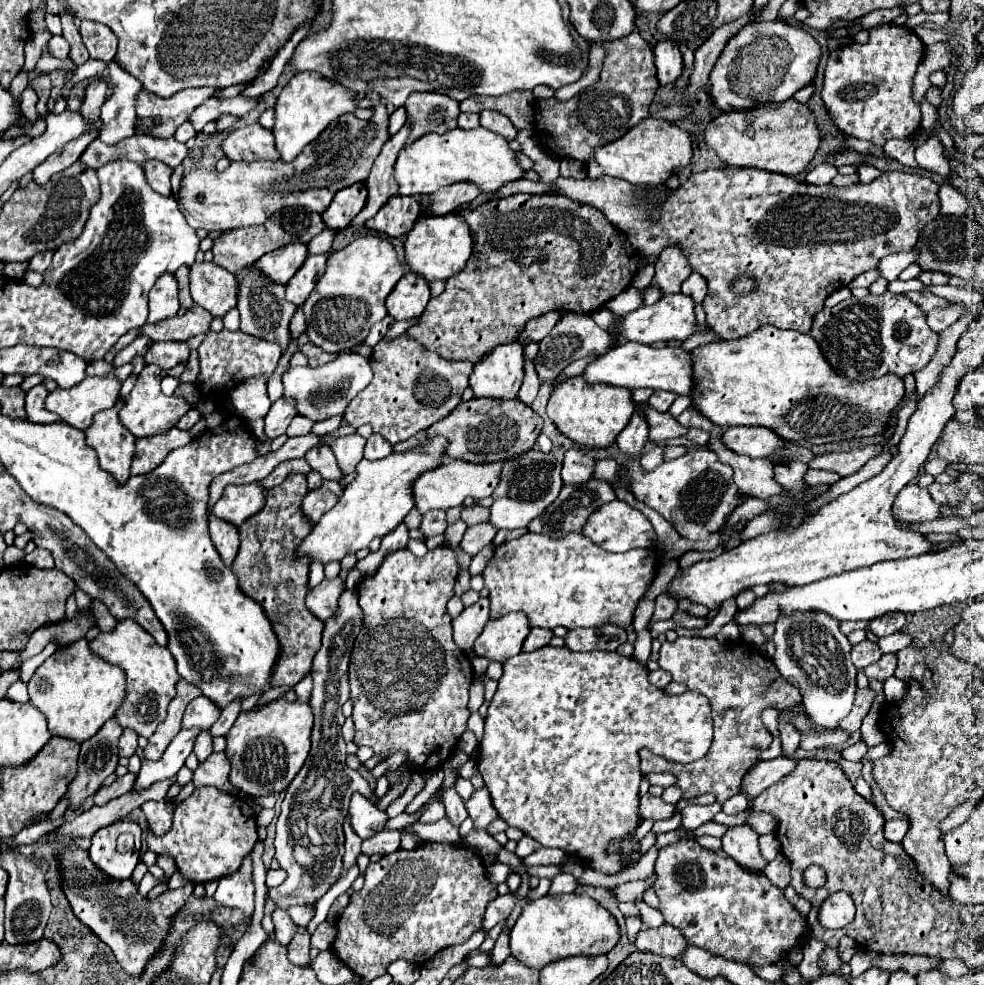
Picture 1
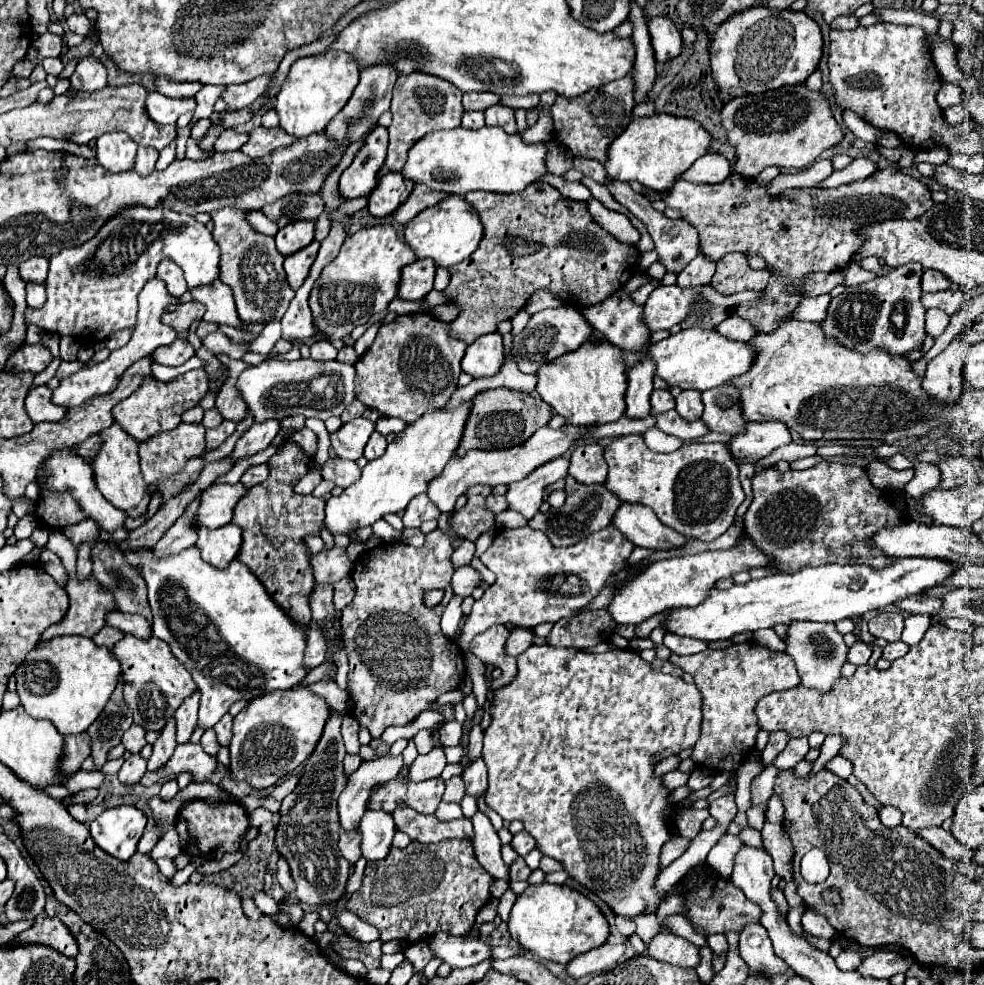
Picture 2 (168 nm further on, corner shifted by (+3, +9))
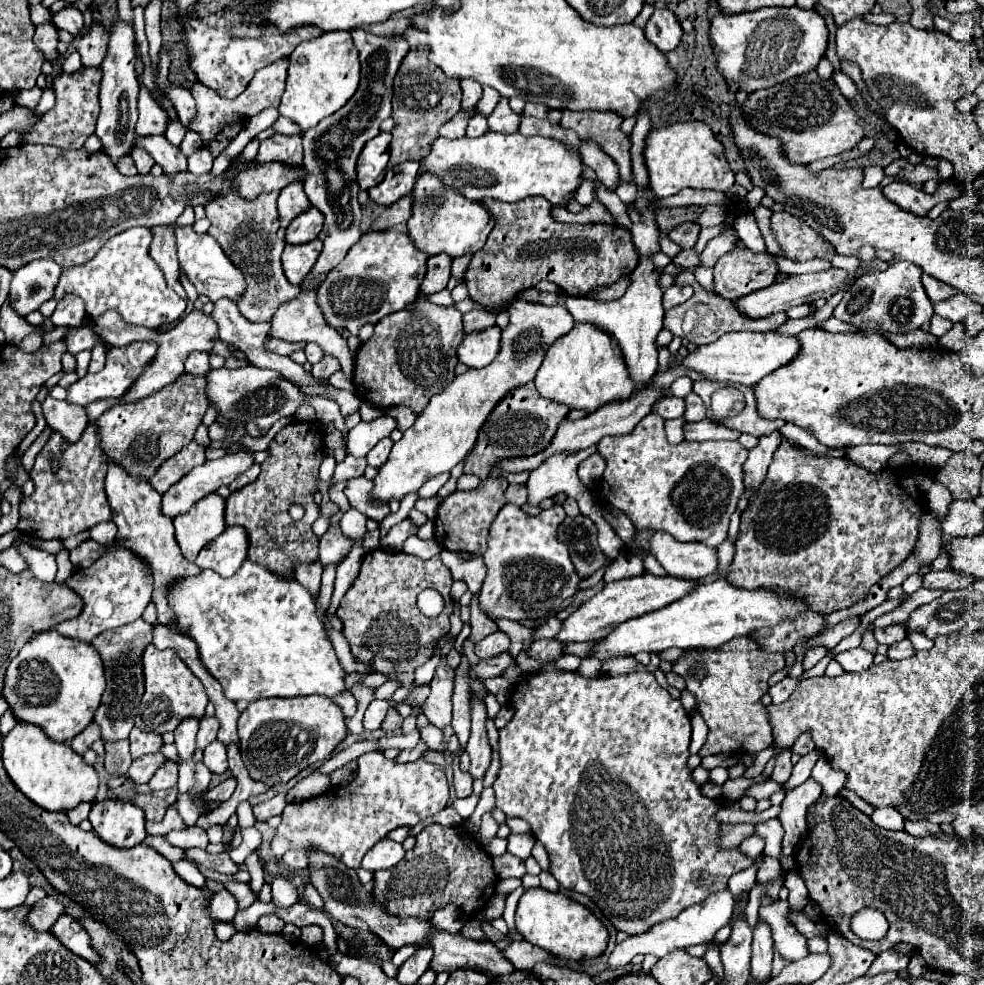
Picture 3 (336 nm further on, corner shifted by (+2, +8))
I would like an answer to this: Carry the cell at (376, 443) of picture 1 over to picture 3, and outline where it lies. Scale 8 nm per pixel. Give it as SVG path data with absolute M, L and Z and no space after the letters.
M388 437L388 439L384 439L384 441L378 441L378 445L366 455L366 459L368 459L368 465L372 465L372 467L382 467L384 465L384 461L388 461L388 455L390 455L390 449L392 449L392 439Z

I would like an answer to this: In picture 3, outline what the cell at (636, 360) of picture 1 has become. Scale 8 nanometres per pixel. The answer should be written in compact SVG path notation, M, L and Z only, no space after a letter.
M776 331L770 333L726 333L712 345L698 347L696 353L690 353L684 359L684 367L696 369L704 373L708 381L726 381L726 383L742 383L756 385L762 377L776 371L778 367L788 365L800 353L800 343L796 335L782 335Z

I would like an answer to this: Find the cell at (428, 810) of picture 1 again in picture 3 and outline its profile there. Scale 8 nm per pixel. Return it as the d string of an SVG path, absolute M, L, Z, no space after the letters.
M380 751L366 753L358 759L356 777L348 785L338 789L334 787L318 797L286 805L282 813L282 823L278 825L272 841L272 853L280 859L290 849L318 849L326 855L336 857L346 867L358 869L362 857L366 855L366 851L372 849L372 845L376 845L376 841L380 841L396 827L412 827L424 821L426 817L436 815L446 807L446 803L448 803L448 781L438 765L428 763L424 759L418 759L414 763L396 763L392 759L386 759Z

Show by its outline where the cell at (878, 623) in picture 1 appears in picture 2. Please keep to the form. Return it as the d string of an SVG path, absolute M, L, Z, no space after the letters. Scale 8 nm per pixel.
M895 610L877 612L877 616L869 620L869 632L875 638L885 638L887 642L899 640L903 632L903 614Z

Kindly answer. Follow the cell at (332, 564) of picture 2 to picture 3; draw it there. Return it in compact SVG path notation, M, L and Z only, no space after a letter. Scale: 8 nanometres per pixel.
M340 523L328 527L328 531L320 537L320 561L322 565L340 563L352 549L352 539L342 535Z

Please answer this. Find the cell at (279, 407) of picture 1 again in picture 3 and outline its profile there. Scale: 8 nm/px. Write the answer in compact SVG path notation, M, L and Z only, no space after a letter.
M238 451L238 453L230 453L230 455L224 455L220 459L214 459L214 461L206 461L202 463L200 467L192 469L186 477L182 477L176 485L172 485L164 495L162 495L162 513L170 519L186 513L190 509L190 505L194 505L196 501L200 501L202 497L210 495L210 493L216 493L220 485L228 485L232 483L240 473L244 473L250 465L252 465L252 451Z

